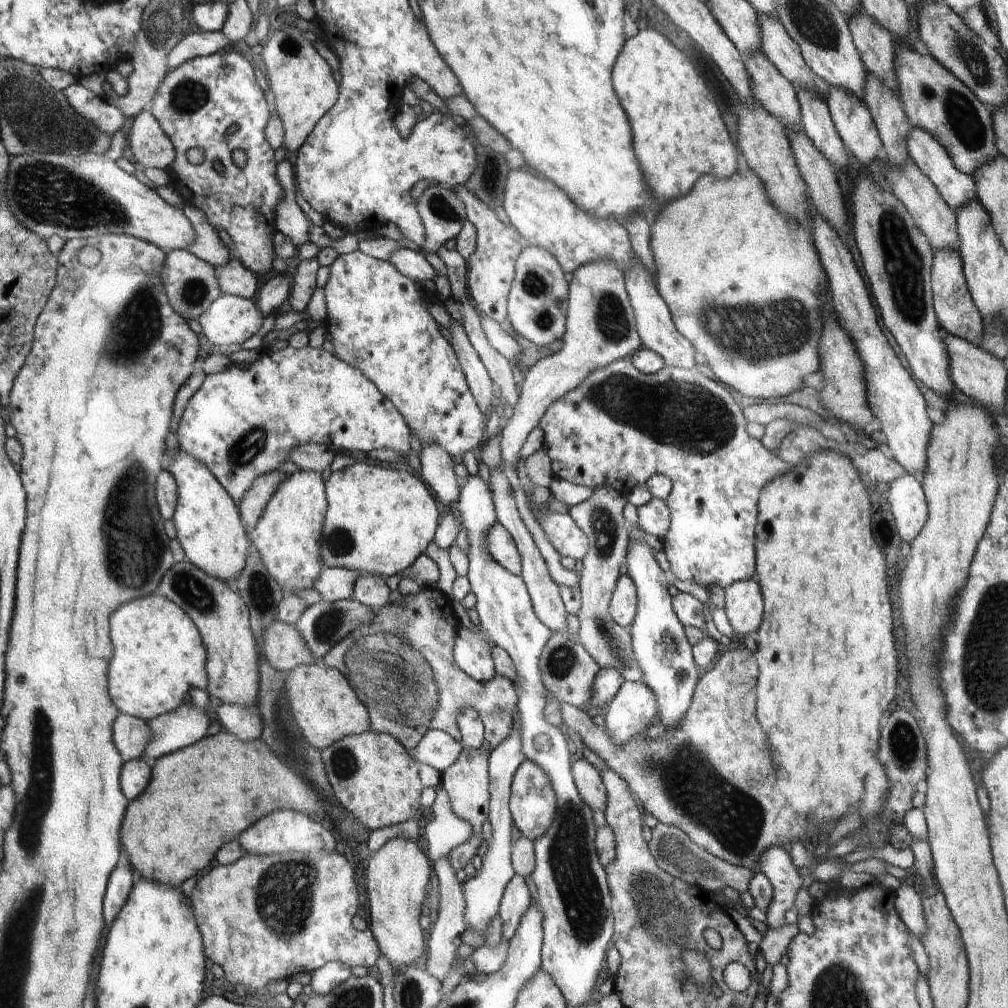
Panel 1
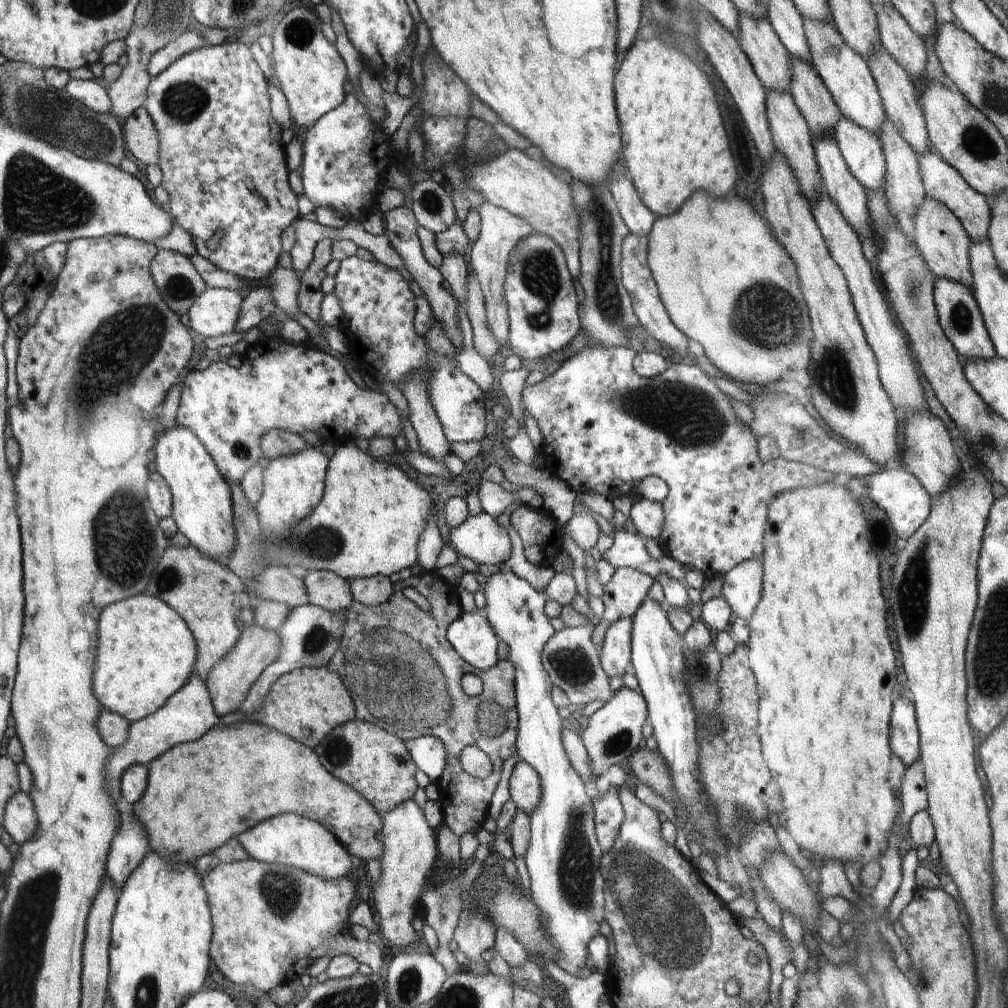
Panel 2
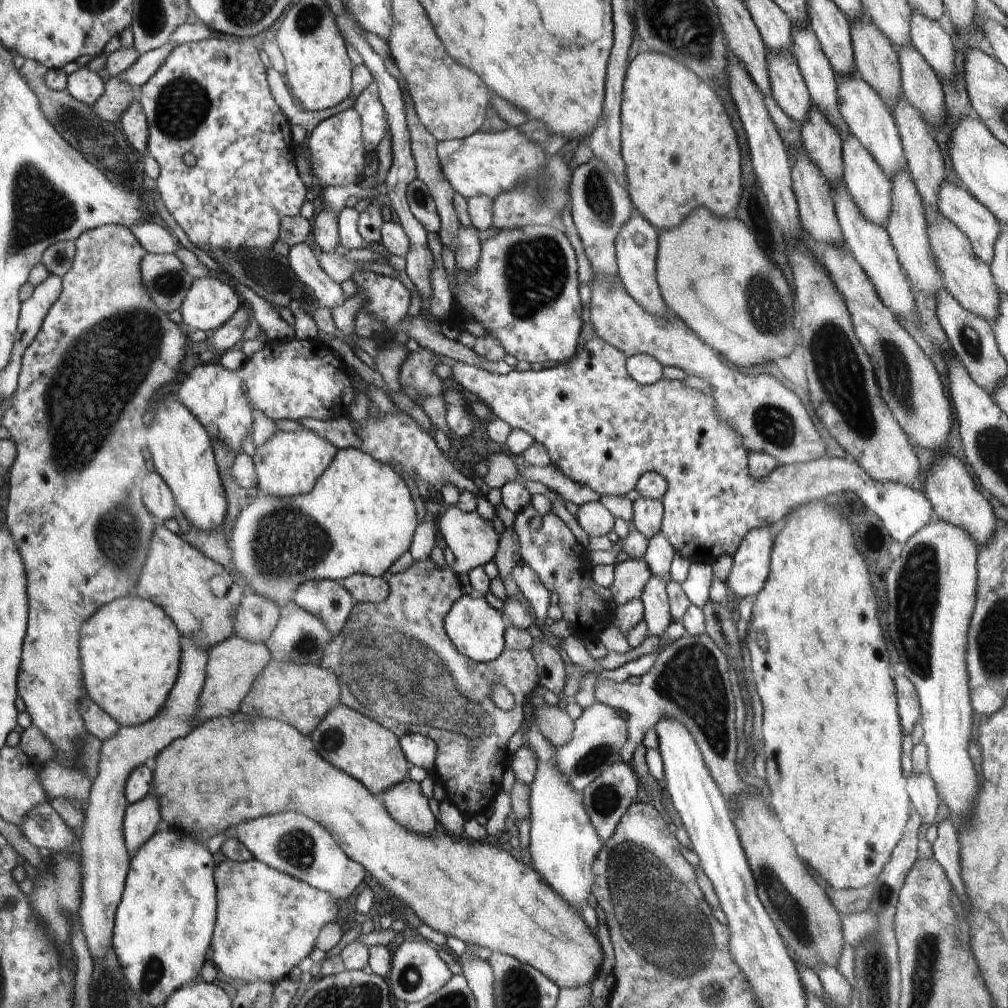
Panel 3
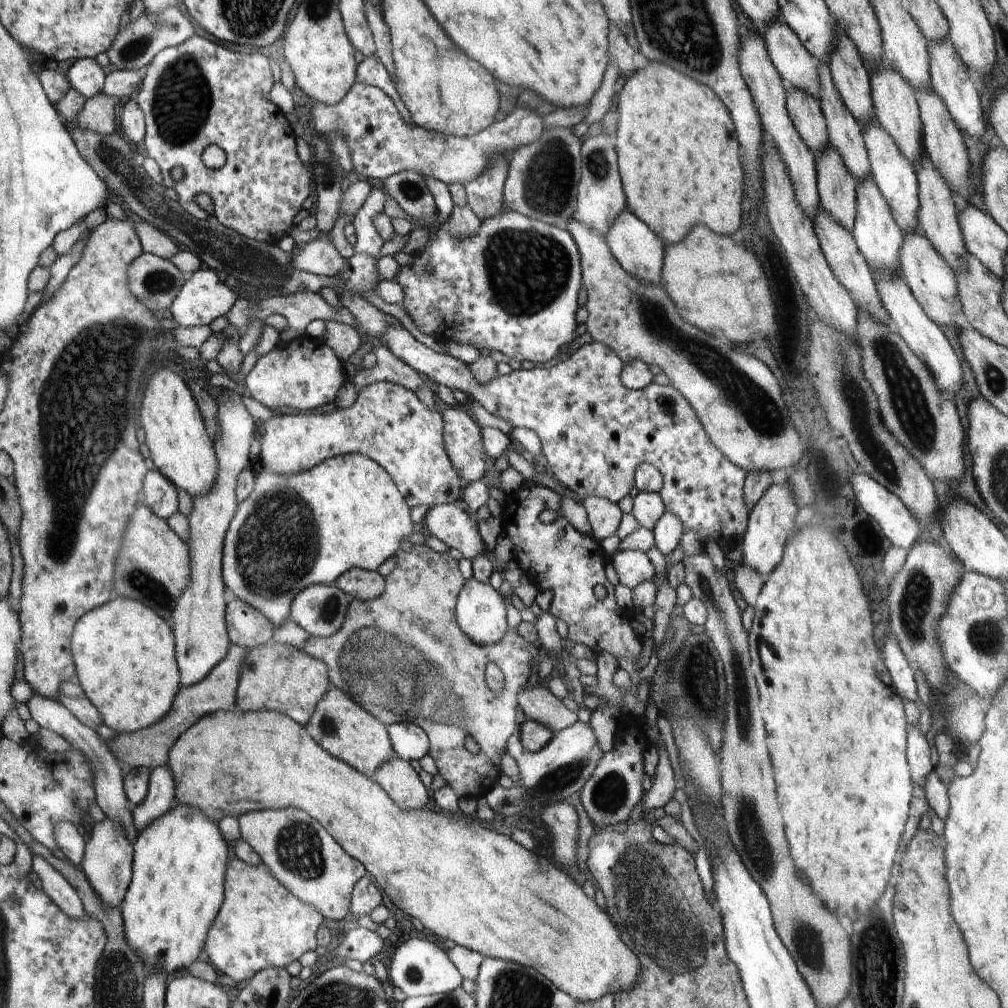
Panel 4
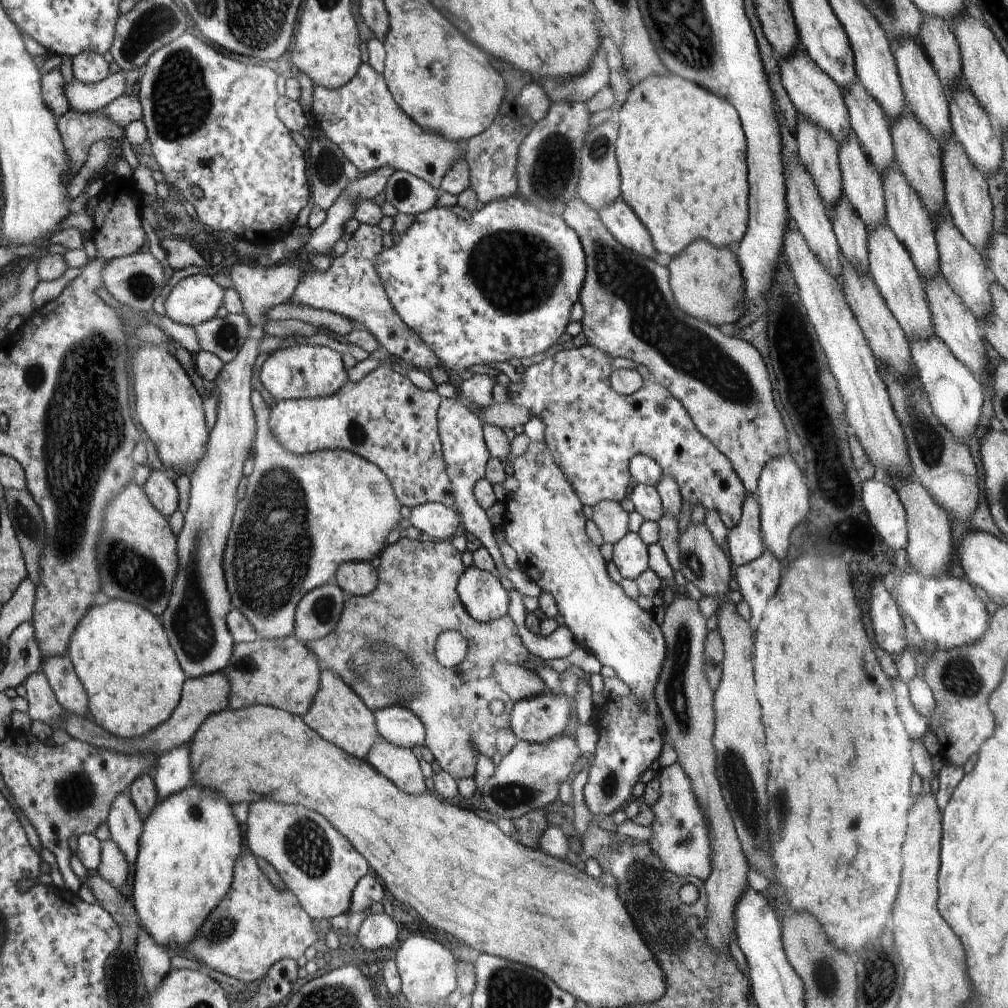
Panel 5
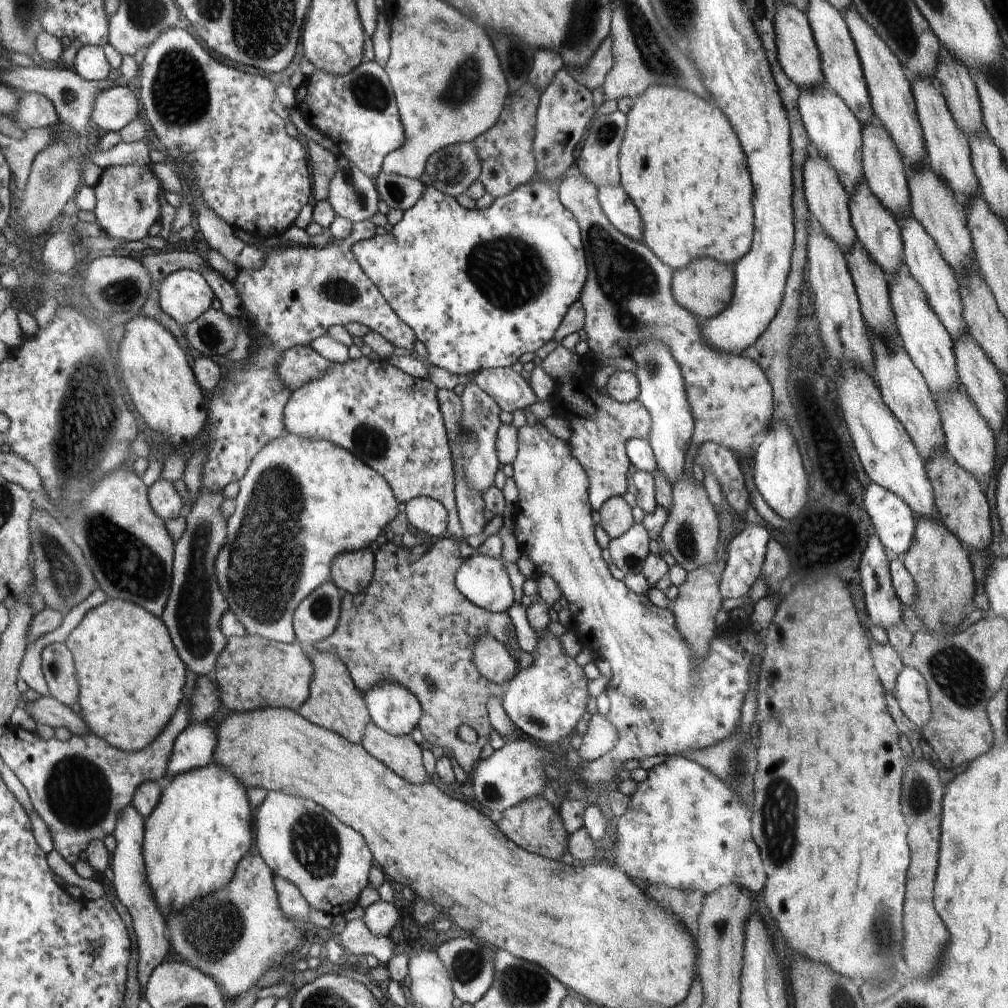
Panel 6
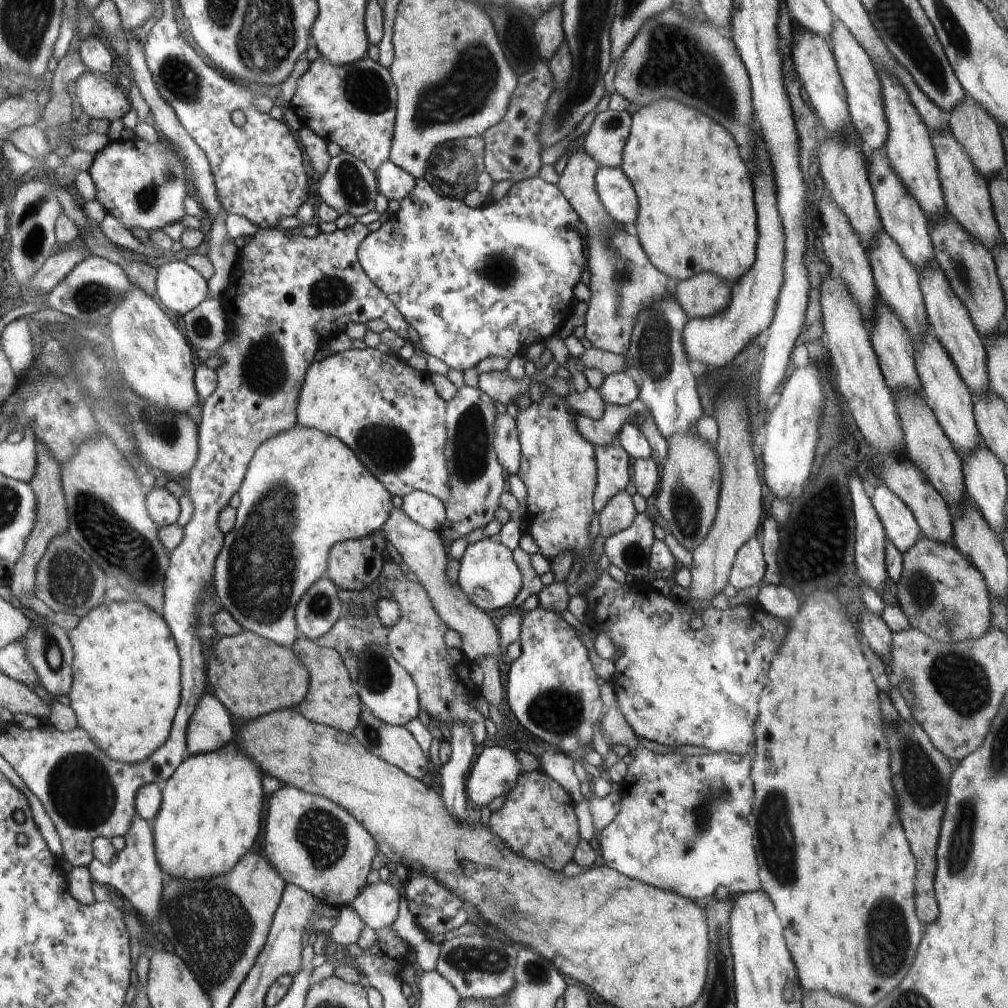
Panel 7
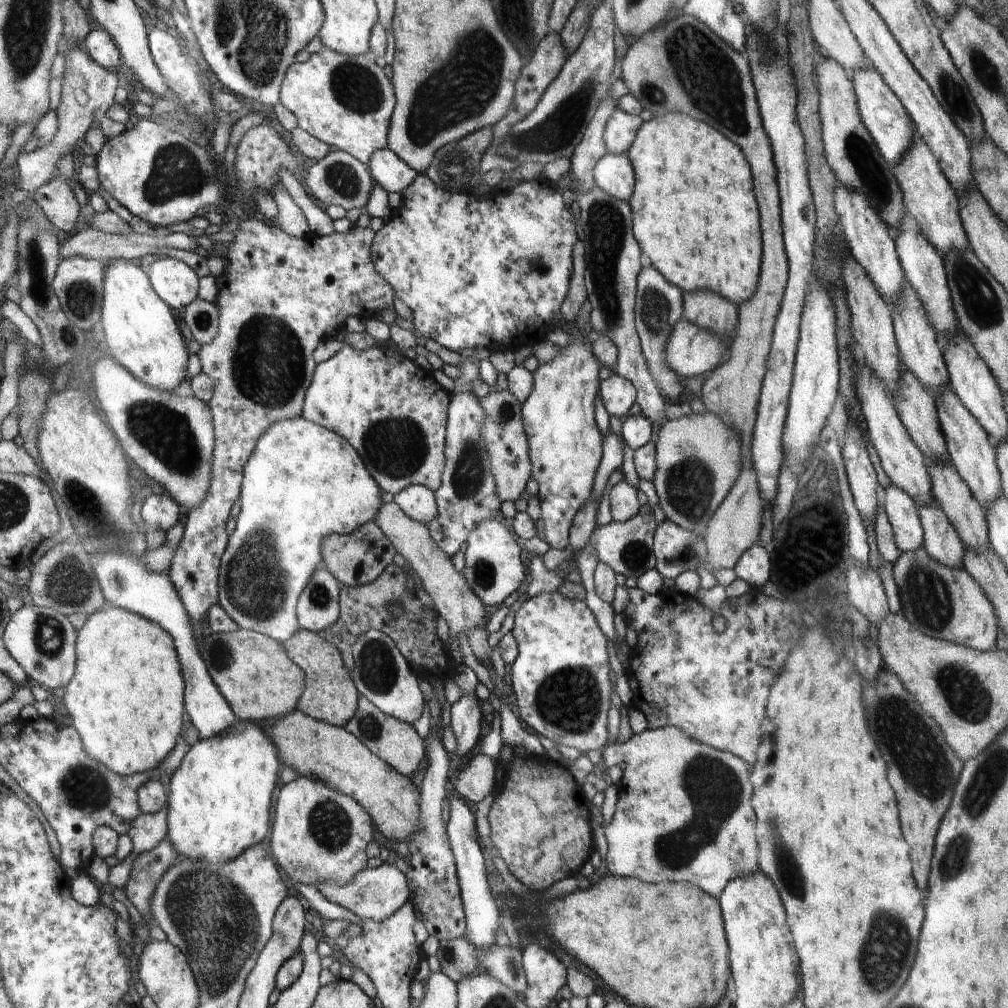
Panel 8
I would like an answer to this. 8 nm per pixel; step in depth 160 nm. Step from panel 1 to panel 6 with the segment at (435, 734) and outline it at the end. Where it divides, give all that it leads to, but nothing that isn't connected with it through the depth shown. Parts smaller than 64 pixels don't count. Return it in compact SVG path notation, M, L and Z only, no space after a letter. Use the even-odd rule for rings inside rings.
M381 681L378 684L372 684L366 691L366 704L369 705L371 720L378 728L385 730L387 733L406 736L409 735L416 726L419 726L420 702L414 693L411 693L404 685L398 685L394 681Z

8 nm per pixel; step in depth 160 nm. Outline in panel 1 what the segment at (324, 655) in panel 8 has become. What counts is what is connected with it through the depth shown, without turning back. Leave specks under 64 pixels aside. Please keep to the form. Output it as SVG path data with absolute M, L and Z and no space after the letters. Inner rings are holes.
M370 729L332 743L321 751L321 757L340 806L370 832L416 818L422 792L418 766L406 754L404 745L393 736Z

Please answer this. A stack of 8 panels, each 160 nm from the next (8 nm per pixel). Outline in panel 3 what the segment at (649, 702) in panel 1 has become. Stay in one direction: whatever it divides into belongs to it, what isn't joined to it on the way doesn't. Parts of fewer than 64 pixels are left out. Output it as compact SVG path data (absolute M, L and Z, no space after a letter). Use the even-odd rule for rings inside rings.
M593 702L573 722L573 737L570 743L557 749L559 767L565 772L570 784L582 792L606 769L621 761L620 751L627 741L627 718L605 704Z

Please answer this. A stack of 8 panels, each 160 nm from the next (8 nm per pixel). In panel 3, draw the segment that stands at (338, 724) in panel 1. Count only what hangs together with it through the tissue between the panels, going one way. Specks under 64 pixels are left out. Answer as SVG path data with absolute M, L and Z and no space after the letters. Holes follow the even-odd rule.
M274 661L266 666L251 691L244 697L240 712L248 716L284 720L302 728L306 736L312 736L321 720L341 704L341 687L336 673L321 664L298 664L292 661Z

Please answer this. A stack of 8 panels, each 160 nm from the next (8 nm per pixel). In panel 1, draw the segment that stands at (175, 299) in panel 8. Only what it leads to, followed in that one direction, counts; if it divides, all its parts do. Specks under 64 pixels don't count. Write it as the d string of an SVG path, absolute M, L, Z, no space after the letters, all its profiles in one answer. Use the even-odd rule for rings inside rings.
M223 294L198 321L210 342L230 345L252 338L265 317L251 299Z

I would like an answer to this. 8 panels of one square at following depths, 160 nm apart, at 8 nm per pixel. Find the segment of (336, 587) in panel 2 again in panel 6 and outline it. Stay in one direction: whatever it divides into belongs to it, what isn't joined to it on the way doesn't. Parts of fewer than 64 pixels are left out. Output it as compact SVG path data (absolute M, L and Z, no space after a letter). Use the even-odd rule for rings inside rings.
M331 580L315 588L293 614L295 640L299 644L316 644L337 630L341 618L340 592Z

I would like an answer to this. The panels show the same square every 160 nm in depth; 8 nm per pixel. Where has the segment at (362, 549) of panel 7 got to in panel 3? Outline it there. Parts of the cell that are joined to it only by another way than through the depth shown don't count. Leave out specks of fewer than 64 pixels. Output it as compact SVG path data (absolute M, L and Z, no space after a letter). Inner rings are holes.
M356 573L342 580L342 583L353 592L360 603L382 603L389 598L389 583L381 577Z

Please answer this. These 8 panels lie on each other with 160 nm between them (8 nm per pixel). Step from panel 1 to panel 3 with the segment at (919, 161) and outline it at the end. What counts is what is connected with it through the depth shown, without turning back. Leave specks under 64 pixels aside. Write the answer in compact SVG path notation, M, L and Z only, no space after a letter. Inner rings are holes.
M946 176L940 183L937 192L937 210L944 218L953 221L957 227L972 241L973 251L986 264L990 265L994 256L994 245L1002 230L1002 224L999 220L984 206L977 198L974 198L970 191L960 183L948 182Z

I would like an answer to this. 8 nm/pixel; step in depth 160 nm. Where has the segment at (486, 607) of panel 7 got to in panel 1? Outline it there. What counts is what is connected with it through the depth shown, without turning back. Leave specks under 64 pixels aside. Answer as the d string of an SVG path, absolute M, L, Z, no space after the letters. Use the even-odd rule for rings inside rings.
M462 627L458 632L453 652L459 667L474 680L485 683L497 674L493 656L490 656L490 646L478 631L466 630Z

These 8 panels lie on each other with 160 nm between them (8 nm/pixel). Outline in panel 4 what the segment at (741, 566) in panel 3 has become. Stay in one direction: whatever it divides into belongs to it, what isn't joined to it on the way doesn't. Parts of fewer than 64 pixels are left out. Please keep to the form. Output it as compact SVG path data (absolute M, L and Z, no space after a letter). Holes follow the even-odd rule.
M773 484L758 499L758 502L751 508L749 512L748 528L742 536L741 551L743 552L743 562L746 566L752 567L759 574L760 580L765 583L770 574L780 560L787 546L790 534L794 532L794 524L792 524L792 516L796 514L798 506L793 500L792 489L787 484Z

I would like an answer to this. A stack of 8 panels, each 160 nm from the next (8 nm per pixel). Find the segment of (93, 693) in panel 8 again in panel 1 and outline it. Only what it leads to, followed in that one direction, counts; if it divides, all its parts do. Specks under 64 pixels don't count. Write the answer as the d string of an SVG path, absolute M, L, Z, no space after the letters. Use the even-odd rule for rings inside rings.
M152 594L132 600L130 604L124 604L110 616L110 636L114 644L114 660L110 664L110 696L114 704L123 713L149 721L160 715L170 714L181 706L188 704L190 690L207 690L207 652L204 648L200 631L192 622L192 619L171 600L160 594Z

